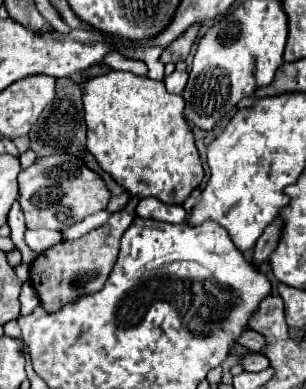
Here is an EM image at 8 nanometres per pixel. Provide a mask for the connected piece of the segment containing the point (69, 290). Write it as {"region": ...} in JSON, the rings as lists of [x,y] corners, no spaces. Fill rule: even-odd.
{"region":[[[131,197],[127,207],[113,213],[111,219],[103,227],[89,231],[87,235],[83,235],[75,241],[59,243],[59,245],[51,247],[49,251],[41,253],[31,263],[31,283],[37,289],[39,301],[47,311],[61,309],[61,305],[75,301],[77,297],[81,297],[85,293],[95,293],[97,289],[101,289],[105,285],[105,281],[117,261],[121,237],[129,229],[131,221],[135,217],[137,203],[139,203],[139,197]]]}

